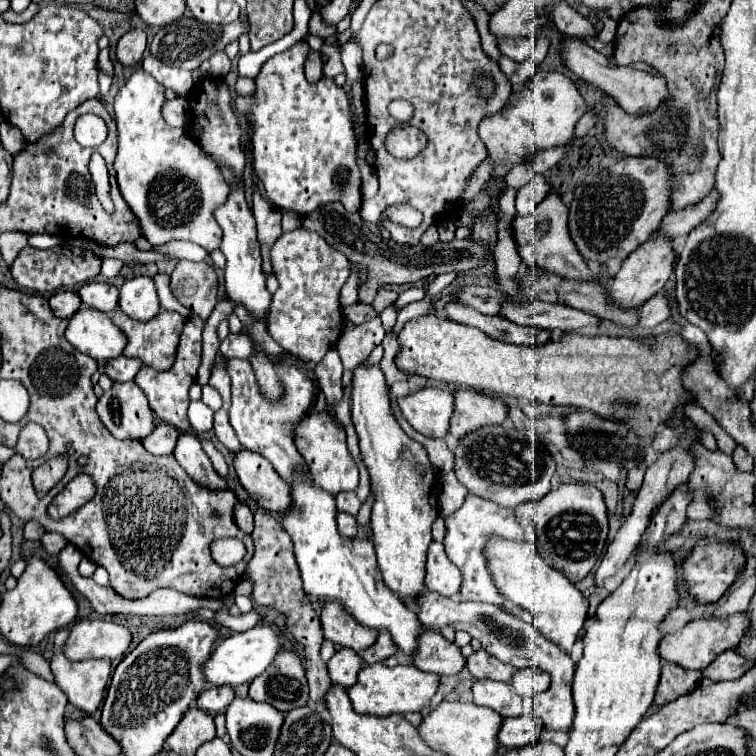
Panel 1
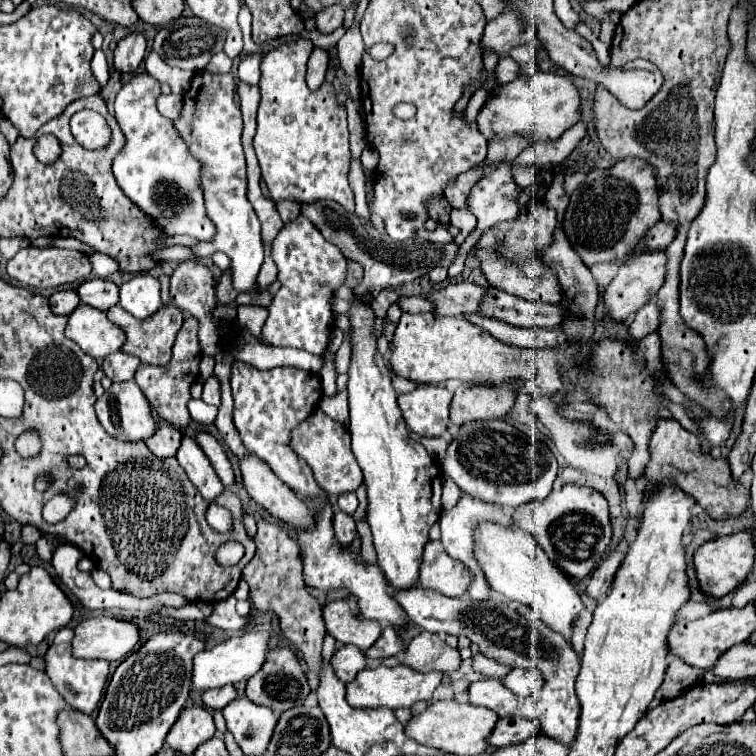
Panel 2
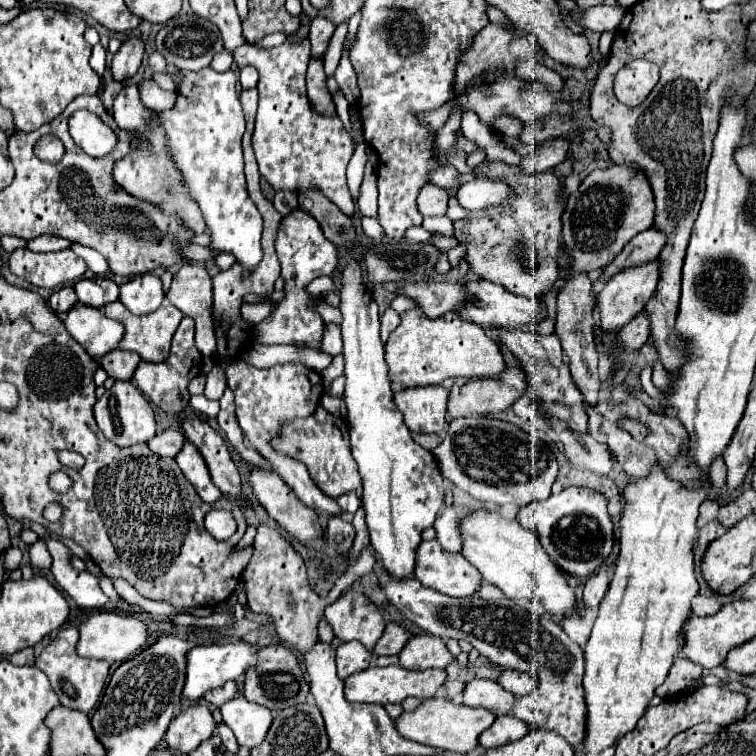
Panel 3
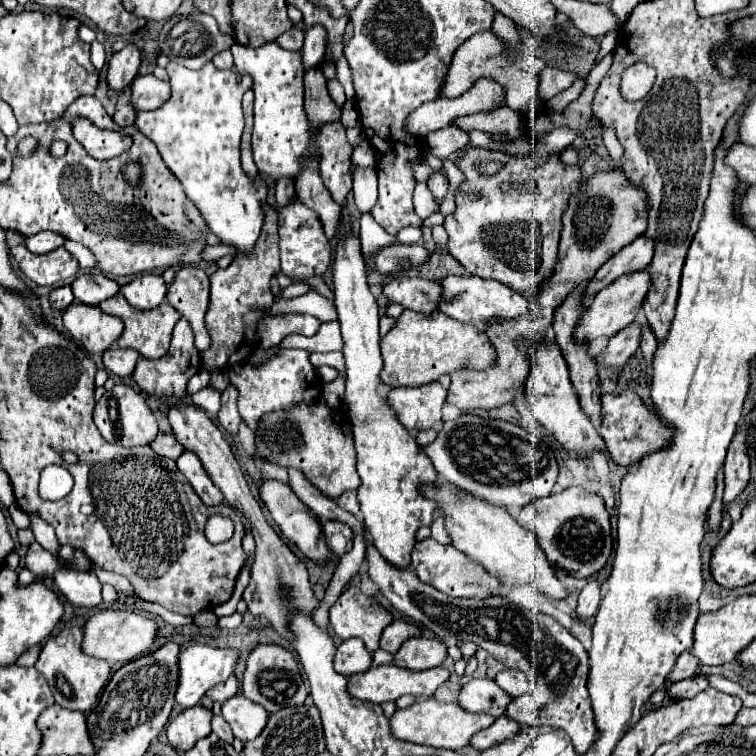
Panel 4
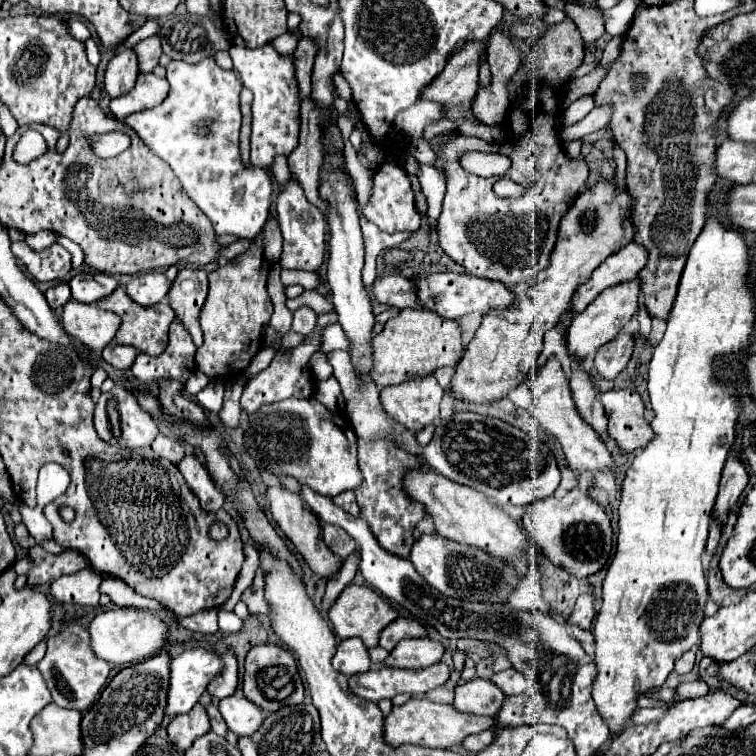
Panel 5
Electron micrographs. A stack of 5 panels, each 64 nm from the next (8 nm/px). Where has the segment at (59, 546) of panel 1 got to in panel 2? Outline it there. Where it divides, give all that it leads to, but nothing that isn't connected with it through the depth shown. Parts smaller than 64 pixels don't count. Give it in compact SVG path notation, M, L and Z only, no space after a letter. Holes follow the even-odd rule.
M40 538L40 540L38 540L38 556L40 556L42 560L50 560L50 558L52 558L52 552L56 550L56 546L60 546L58 540Z

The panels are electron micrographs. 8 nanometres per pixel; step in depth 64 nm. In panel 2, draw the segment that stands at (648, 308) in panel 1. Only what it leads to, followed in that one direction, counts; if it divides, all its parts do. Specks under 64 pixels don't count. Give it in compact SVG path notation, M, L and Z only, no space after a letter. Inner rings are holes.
M650 300L646 306L642 306L642 308L636 312L634 320L632 320L630 326L628 326L628 334L630 334L634 340L640 340L640 338L644 338L646 334L654 332L654 330L658 328L658 324L660 324L660 310L658 310L658 304L656 304L654 300Z

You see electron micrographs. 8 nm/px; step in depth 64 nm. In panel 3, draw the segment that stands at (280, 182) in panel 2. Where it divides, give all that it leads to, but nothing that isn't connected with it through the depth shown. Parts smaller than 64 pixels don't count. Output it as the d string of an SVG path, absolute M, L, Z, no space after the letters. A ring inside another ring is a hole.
M308 38L300 42L286 42L270 50L244 44L234 52L234 62L240 68L252 64L260 72L260 104L252 146L262 178L266 178L266 182L276 192L318 190L336 206L340 206L340 210L352 216L356 206L346 184L346 166L354 154L354 146L342 120L338 116L324 116L314 112L312 102L308 100L304 82L306 66L310 62Z

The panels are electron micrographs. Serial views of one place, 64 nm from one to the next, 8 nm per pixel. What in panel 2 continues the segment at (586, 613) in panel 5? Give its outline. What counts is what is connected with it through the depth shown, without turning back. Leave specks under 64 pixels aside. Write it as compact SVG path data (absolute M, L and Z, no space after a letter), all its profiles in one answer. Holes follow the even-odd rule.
M624 536L622 542L620 542L614 550L610 550L608 556L606 556L606 558L598 564L598 568L592 572L590 582L588 582L588 588L586 588L586 592L588 592L592 598L600 600L600 598L606 594L606 590L608 590L614 574L616 574L616 570L620 568L622 560L624 560L626 548L628 548L628 540L626 540L626 536Z

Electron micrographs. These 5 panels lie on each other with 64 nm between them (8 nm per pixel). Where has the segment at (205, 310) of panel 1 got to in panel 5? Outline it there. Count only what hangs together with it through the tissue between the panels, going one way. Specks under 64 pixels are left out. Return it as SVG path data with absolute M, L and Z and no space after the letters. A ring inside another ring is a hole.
M182 268L176 276L176 280L170 286L168 300L174 308L178 320L184 324L184 328L192 334L194 344L200 346L204 342L202 330L200 330L200 310L206 302L208 292L208 278L206 270L202 268Z

